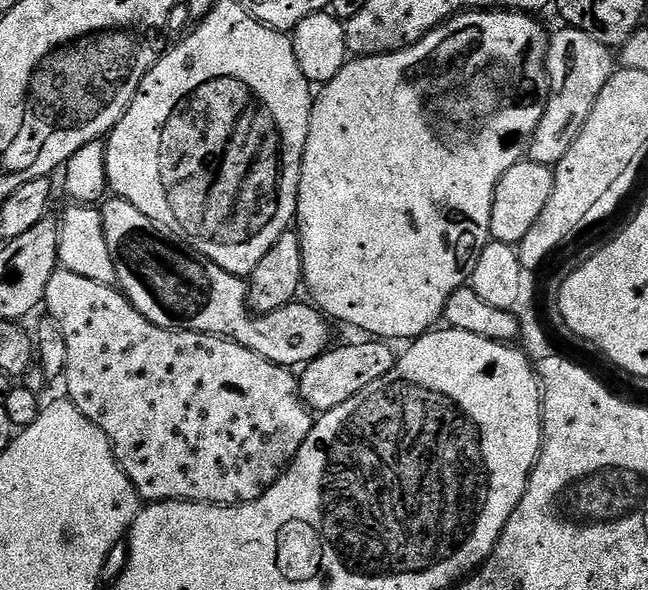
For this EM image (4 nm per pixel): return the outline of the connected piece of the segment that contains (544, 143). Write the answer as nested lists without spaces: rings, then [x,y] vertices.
[[[564,26],[561,29],[561,32],[553,31],[548,42],[548,51],[542,65],[550,81],[548,103],[544,105],[542,120],[534,130],[526,153],[527,159],[549,166],[556,165],[566,150],[570,150],[582,126],[586,126],[586,118],[590,118],[590,110],[594,108],[602,86],[606,86],[614,71],[613,49],[577,28]]]

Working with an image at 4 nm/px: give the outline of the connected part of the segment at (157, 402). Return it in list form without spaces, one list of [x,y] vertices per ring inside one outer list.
[[[60,268],[52,275],[50,282],[46,282],[46,294],[44,295],[43,307],[48,308],[47,315],[58,326],[62,326],[62,338],[66,338],[66,366],[62,383],[68,387],[67,399],[71,400],[82,414],[94,426],[106,434],[106,438],[112,444],[116,455],[116,461],[122,466],[122,470],[130,478],[130,482],[136,488],[136,495],[144,502],[157,500],[193,500],[199,504],[222,504],[235,506],[237,504],[249,504],[270,486],[279,476],[284,475],[292,459],[298,454],[302,442],[310,434],[314,423],[313,413],[300,397],[300,382],[297,373],[290,368],[283,368],[281,364],[270,362],[262,358],[262,354],[254,354],[246,346],[222,336],[211,336],[201,332],[171,332],[165,328],[154,326],[126,299],[123,292],[117,290],[111,284],[102,282],[90,282],[90,278],[82,278],[82,274],[74,274],[70,270]]]

